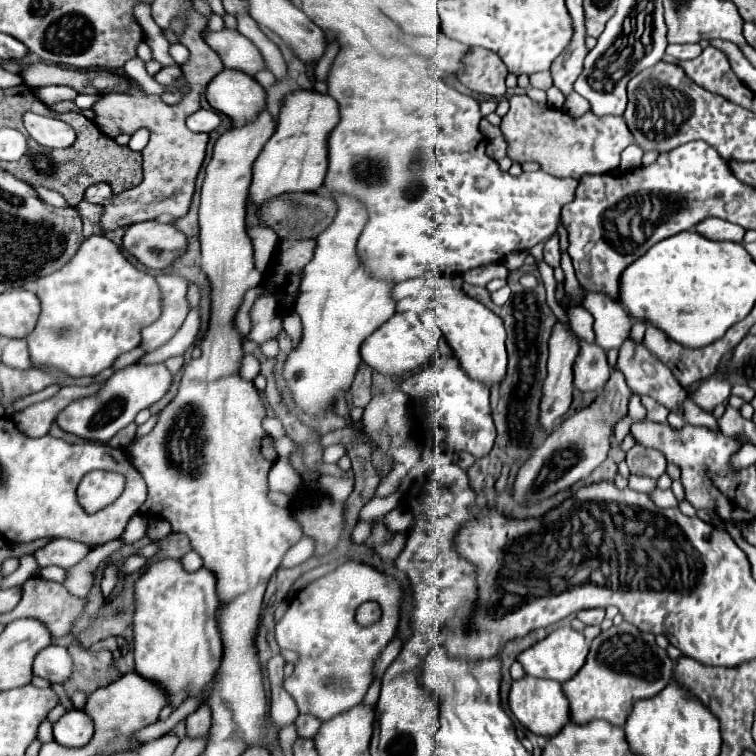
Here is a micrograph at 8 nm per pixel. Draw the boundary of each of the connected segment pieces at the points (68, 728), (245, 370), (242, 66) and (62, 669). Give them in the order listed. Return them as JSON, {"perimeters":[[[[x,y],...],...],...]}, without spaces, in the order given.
{"perimeters":[[[[68,710],[54,724],[54,740],[66,748],[82,748],[90,742],[94,734],[94,726],[90,718],[82,710]]],[[[244,356],[244,360],[242,360],[242,368],[240,368],[242,378],[246,378],[246,380],[254,380],[258,372],[260,372],[260,362],[258,362],[258,358],[256,358],[256,356]]],[[[222,28],[218,32],[202,32],[202,38],[212,50],[218,52],[226,68],[236,68],[252,76],[264,68],[258,48],[238,30]]],[[[48,646],[38,652],[34,660],[34,674],[50,680],[50,684],[64,684],[72,674],[72,656],[62,646]]]]}

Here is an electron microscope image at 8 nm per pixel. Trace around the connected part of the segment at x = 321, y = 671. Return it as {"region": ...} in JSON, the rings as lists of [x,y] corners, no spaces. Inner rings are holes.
{"region":[[[344,562],[310,582],[296,594],[296,602],[290,604],[284,618],[276,624],[278,646],[282,650],[294,650],[300,656],[294,674],[284,680],[284,688],[296,700],[302,714],[330,720],[362,702],[372,682],[372,664],[394,638],[402,592],[394,578],[384,576],[372,566]],[[364,602],[378,602],[382,608],[382,618],[372,626],[360,626],[354,618],[358,606]]]}

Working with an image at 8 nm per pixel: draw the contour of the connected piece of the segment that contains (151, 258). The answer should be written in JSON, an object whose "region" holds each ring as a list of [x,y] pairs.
{"region":[[[158,220],[132,224],[124,234],[124,250],[150,270],[166,270],[188,246],[186,236],[174,224]]]}

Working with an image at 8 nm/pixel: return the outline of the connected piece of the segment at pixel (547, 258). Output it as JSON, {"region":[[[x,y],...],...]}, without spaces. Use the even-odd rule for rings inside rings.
{"region":[[[558,234],[546,240],[544,244],[544,262],[550,266],[560,266],[560,246],[558,246]]]}

